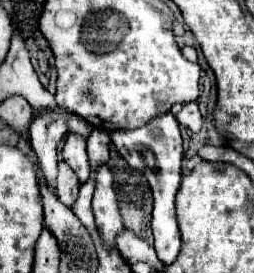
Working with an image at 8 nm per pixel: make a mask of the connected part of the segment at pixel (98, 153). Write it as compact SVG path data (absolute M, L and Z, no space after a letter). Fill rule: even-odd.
M95 128L91 132L91 136L87 138L87 154L89 154L89 162L91 162L91 174L93 174L93 166L105 164L109 160L109 134L105 130Z

